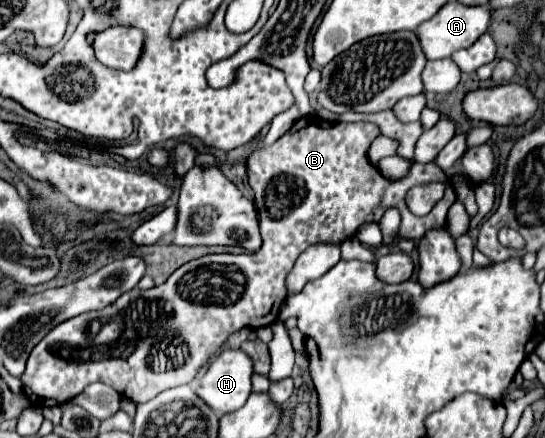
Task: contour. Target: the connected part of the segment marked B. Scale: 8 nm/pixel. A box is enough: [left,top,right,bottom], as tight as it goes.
[21,117,457,407]

